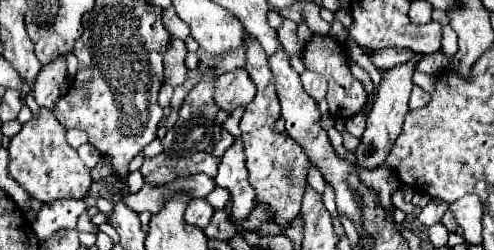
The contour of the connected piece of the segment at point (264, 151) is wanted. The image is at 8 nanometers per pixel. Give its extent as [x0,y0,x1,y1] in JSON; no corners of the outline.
[239,31,311,227]

